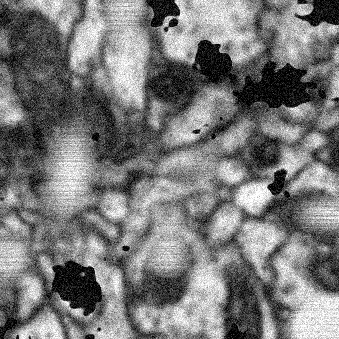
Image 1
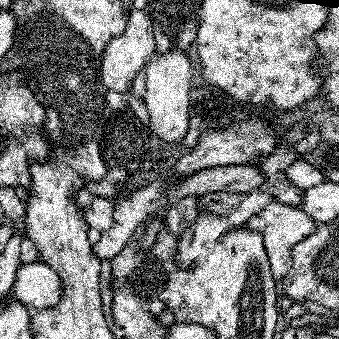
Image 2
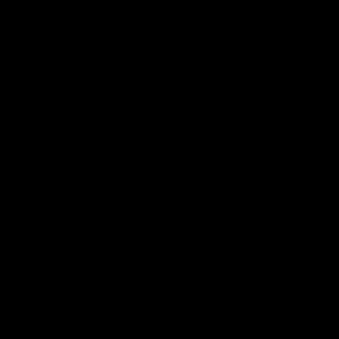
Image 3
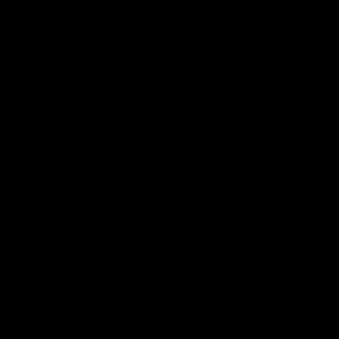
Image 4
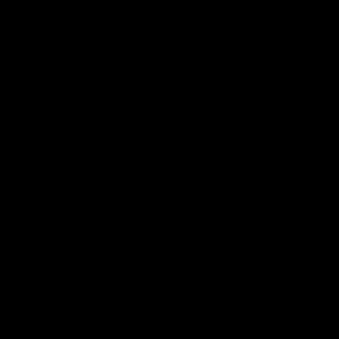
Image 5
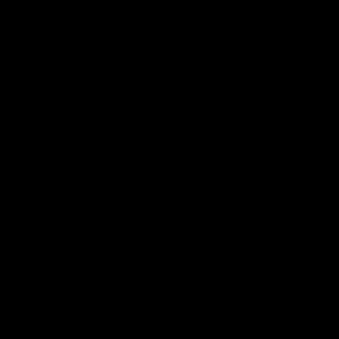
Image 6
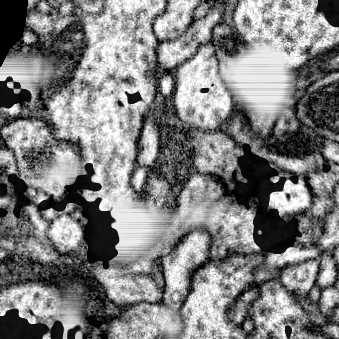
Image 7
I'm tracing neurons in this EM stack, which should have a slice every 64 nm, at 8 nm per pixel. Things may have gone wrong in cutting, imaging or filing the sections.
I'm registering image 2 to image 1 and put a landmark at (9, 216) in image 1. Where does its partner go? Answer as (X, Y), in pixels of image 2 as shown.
(6, 195)

